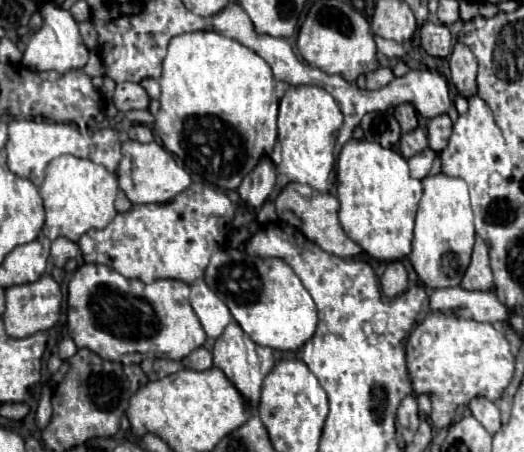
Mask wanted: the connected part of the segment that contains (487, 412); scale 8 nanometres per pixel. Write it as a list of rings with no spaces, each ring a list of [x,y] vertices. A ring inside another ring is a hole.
[[[475,398],[475,400],[471,400],[469,410],[483,424],[483,428],[487,428],[487,432],[491,432],[491,434],[499,432],[501,414],[499,414],[499,408],[493,402],[489,402],[485,398]]]

